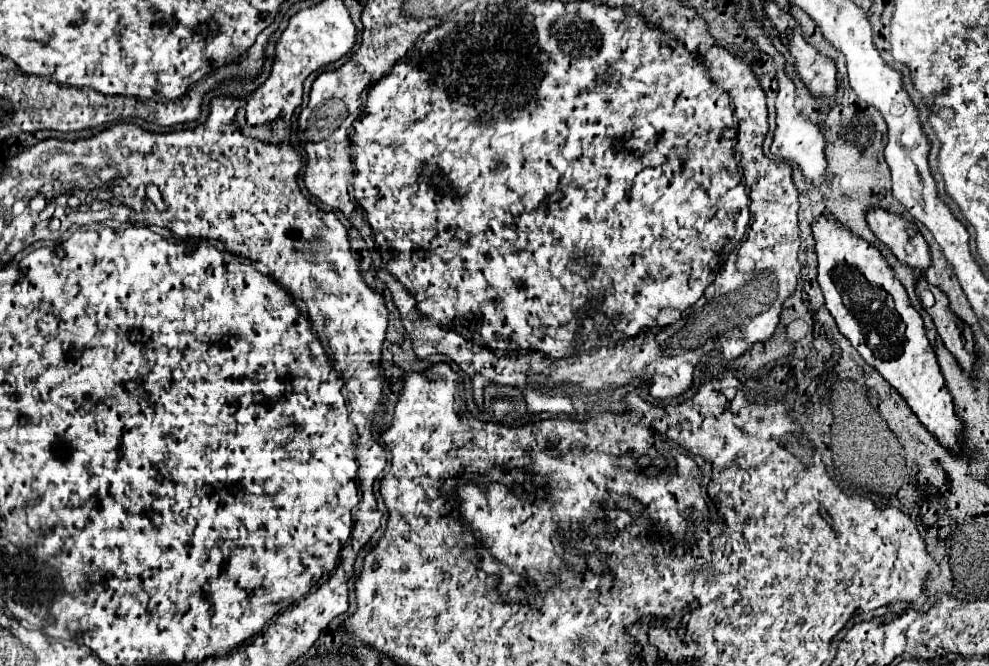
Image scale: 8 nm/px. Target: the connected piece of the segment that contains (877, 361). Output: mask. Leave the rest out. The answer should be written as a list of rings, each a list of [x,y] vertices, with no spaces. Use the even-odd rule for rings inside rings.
[[[821,216],[813,224],[813,236],[819,260],[817,282],[839,332],[853,344],[863,360],[907,400],[923,426],[955,454],[959,450],[957,438],[963,424],[953,412],[953,402],[945,388],[935,352],[925,336],[921,314],[909,304],[905,288],[893,276],[893,270],[875,246],[851,234],[833,218]]]

